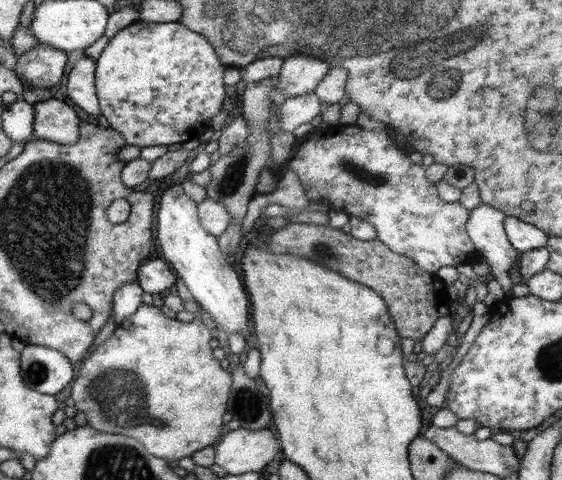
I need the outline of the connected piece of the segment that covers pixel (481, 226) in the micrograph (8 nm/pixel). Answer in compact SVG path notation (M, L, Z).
M481 202L477 208L470 210L466 231L476 248L477 257L482 257L488 262L489 266L491 266L490 270L492 270L495 276L494 279L502 286L505 294L510 294L514 284L509 278L508 272L515 266L515 262L519 258L519 251L509 242L506 230L504 229L506 217L504 212Z

